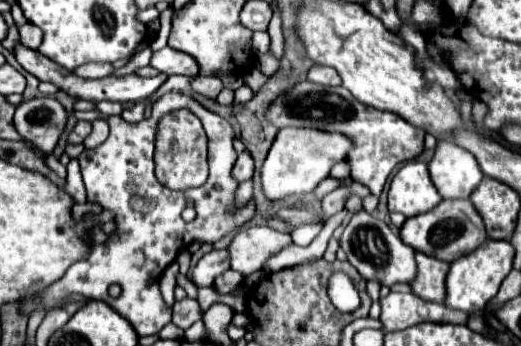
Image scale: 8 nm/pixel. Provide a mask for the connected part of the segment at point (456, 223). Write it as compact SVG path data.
M454 199L454 201L440 201L434 209L418 217L408 217L400 227L400 239L414 251L452 263L458 257L464 257L478 245L482 245L488 239L488 235L470 199Z

